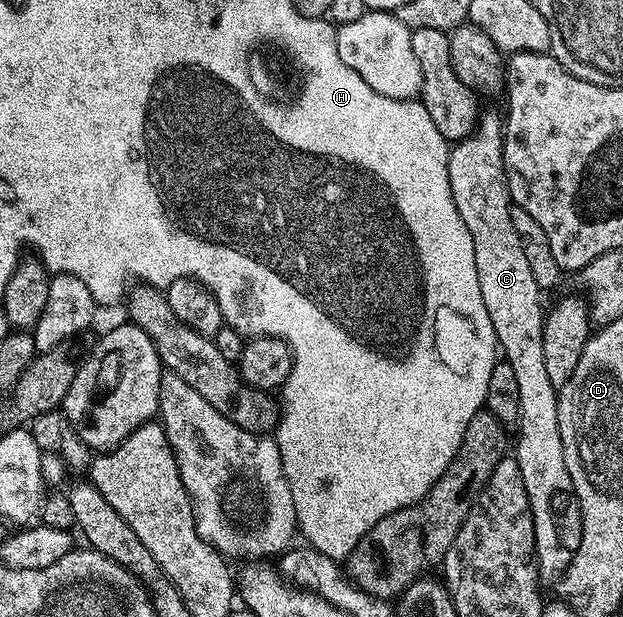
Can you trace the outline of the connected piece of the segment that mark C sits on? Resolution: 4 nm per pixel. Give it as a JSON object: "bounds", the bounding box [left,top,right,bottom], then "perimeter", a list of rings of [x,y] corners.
{"bounds":[448,111,573,585],"perimeter":[[[488,111],[485,115],[483,112],[472,134],[467,139],[459,140],[451,148],[448,157],[448,176],[454,205],[462,221],[466,221],[466,229],[470,229],[470,237],[474,241],[474,261],[482,289],[482,301],[486,301],[486,313],[490,313],[490,321],[494,325],[499,350],[510,365],[514,378],[518,380],[520,436],[517,439],[515,436],[514,439],[514,458],[516,464],[522,469],[522,481],[530,497],[530,509],[534,521],[536,567],[540,571],[540,582],[544,585],[559,584],[570,565],[573,552],[570,547],[568,551],[567,545],[560,540],[560,527],[556,524],[555,513],[552,512],[552,499],[558,498],[563,491],[566,493],[572,491],[572,478],[564,453],[564,435],[558,425],[558,391],[550,383],[543,355],[546,307],[540,304],[542,289],[534,281],[534,273],[530,273],[530,261],[526,261],[524,241],[516,228],[514,204],[512,196],[508,193],[508,174],[504,172],[504,125],[501,112],[500,115],[496,111]]]}

